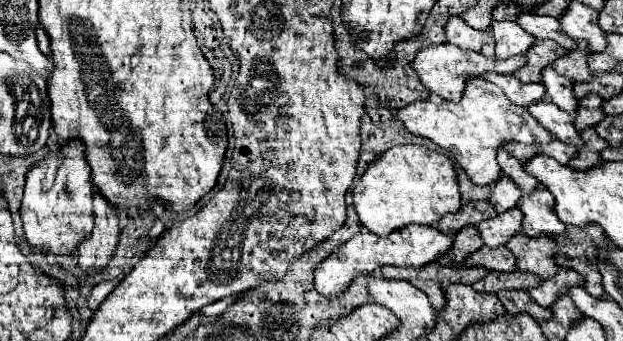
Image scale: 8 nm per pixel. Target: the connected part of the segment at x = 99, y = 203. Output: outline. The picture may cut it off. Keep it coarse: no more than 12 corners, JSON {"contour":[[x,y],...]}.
{"contour":[[94,192],[94,228],[78,264],[102,270],[114,254],[118,208]]}

